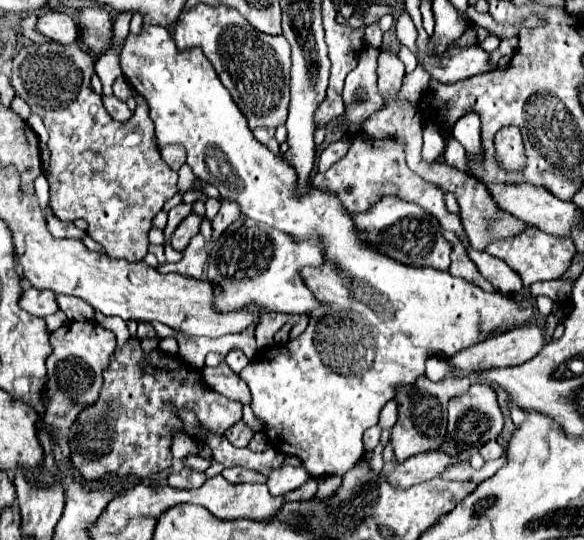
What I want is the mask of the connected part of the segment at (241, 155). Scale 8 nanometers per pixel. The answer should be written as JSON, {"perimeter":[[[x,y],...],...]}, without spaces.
{"perimeter":[[[142,24],[142,30],[140,34],[128,34],[126,40],[124,40],[124,46],[120,50],[120,68],[122,68],[122,74],[128,82],[132,82],[132,88],[142,94],[146,100],[148,100],[148,106],[150,106],[150,118],[154,120],[154,126],[156,126],[156,140],[158,144],[182,144],[188,152],[188,160],[186,164],[192,168],[192,172],[200,178],[200,180],[206,180],[210,182],[212,186],[218,188],[220,196],[224,200],[230,200],[230,202],[236,202],[240,206],[240,212],[256,222],[262,222],[262,224],[268,224],[280,232],[286,232],[288,236],[292,236],[292,240],[296,242],[302,242],[302,240],[320,240],[324,244],[324,256],[326,260],[322,262],[322,266],[304,266],[302,272],[302,278],[304,278],[304,284],[312,290],[314,298],[318,298],[320,302],[320,308],[312,310],[310,314],[310,322],[308,322],[308,328],[292,338],[290,342],[284,344],[286,352],[274,352],[274,346],[264,350],[260,354],[260,360],[258,362],[250,362],[238,376],[250,386],[250,392],[252,392],[252,410],[254,414],[266,424],[266,436],[270,438],[270,444],[278,450],[282,450],[284,454],[294,454],[298,456],[302,462],[304,462],[304,468],[308,470],[310,476],[314,478],[320,478],[320,476],[344,476],[356,462],[362,460],[364,456],[364,442],[362,442],[362,434],[370,428],[370,426],[376,426],[378,424],[378,416],[380,416],[380,410],[382,406],[396,396],[396,388],[398,386],[404,386],[404,384],[414,384],[418,378],[422,378],[426,374],[426,358],[428,356],[442,356],[442,358],[450,358],[454,356],[456,352],[476,344],[476,342],[482,342],[484,336],[500,326],[508,326],[508,328],[518,328],[518,326],[524,326],[530,318],[532,318],[532,302],[528,300],[514,300],[510,296],[502,296],[500,292],[494,292],[494,294],[488,294],[484,290],[480,290],[478,286],[470,284],[470,282],[464,282],[462,278],[456,278],[456,276],[450,276],[448,272],[442,272],[442,270],[436,270],[436,268],[414,268],[414,266],[408,266],[408,264],[402,264],[402,262],[396,262],[394,258],[388,258],[386,254],[380,254],[376,248],[372,248],[362,236],[360,232],[356,232],[354,228],[354,218],[348,210],[344,210],[344,206],[340,206],[340,200],[330,192],[330,190],[316,190],[312,184],[308,184],[308,194],[306,196],[300,196],[298,194],[298,174],[296,170],[284,162],[282,156],[274,156],[264,144],[260,144],[252,130],[248,128],[248,120],[244,118],[244,114],[240,112],[240,108],[234,104],[234,100],[230,98],[230,92],[222,86],[220,78],[216,76],[212,64],[208,62],[208,58],[202,54],[200,48],[192,48],[192,50],[184,50],[180,52],[176,48],[176,42],[174,38],[170,36],[170,32],[164,28],[164,26],[144,26]]]}

